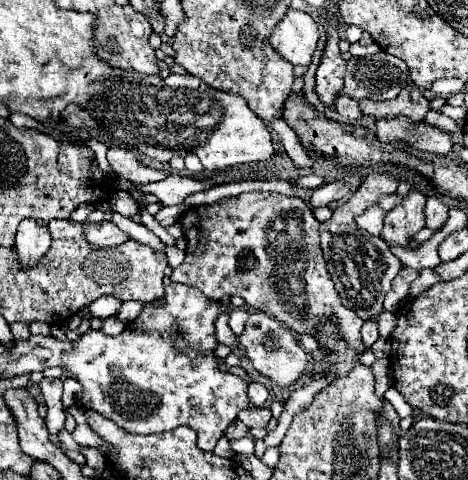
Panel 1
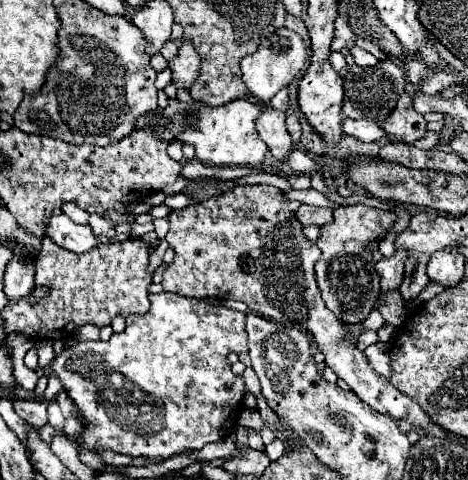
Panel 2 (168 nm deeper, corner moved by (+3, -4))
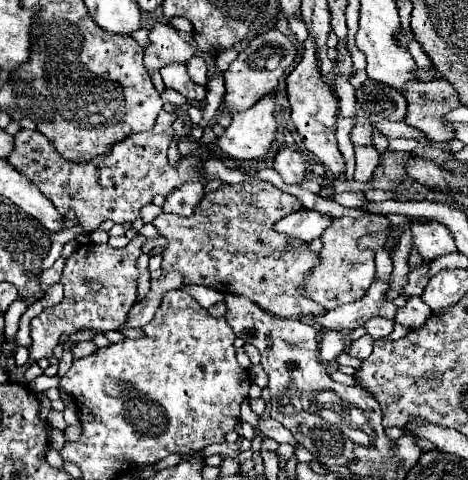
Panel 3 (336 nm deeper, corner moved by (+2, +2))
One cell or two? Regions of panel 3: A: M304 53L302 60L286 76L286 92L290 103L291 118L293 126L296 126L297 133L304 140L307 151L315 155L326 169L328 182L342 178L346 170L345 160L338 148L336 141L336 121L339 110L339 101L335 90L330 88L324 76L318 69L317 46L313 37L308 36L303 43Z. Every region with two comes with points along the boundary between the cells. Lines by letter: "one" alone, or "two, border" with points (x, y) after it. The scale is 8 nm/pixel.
A: one

